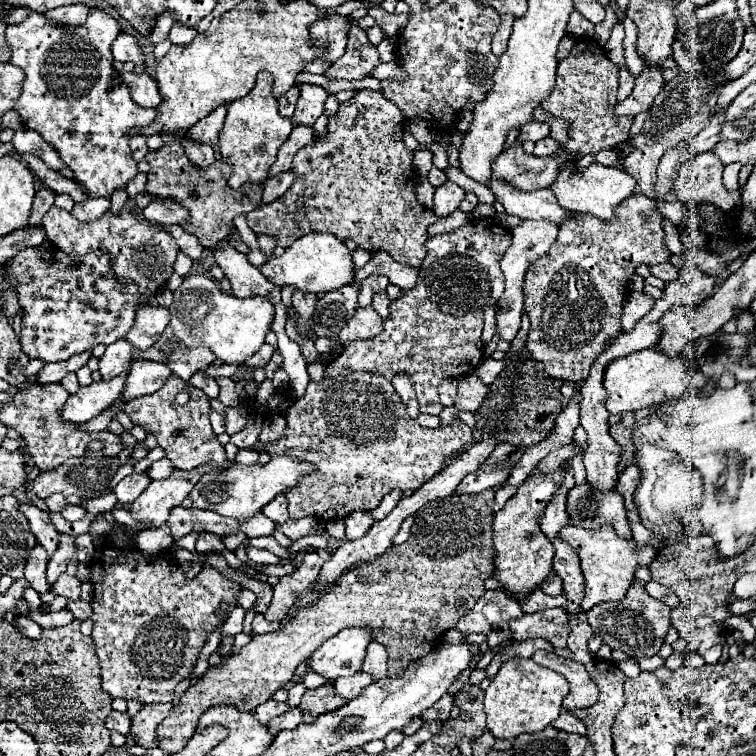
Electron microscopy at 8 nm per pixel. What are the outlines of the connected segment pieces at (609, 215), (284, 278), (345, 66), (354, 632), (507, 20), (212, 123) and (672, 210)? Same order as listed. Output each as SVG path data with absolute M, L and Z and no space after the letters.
M566 162L564 168L560 168L552 184L552 190L562 208L568 208L574 212L588 212L600 220L612 220L616 218L616 208L620 206L620 202L624 202L634 194L634 186L636 186L634 176L630 176L624 168L592 164L582 170L582 168L576 168L576 164Z
M308 232L304 236L300 236L290 248L286 248L286 252L278 258L270 258L260 272L272 280L278 286L284 284L292 284L302 292L314 292L314 294L324 294L330 290L336 290L344 284L352 282L352 272L354 272L354 264L352 264L352 256L350 250L346 248L344 242L336 240L336 236L332 234L316 234L316 232Z
M352 26L348 32L348 46L344 56L338 58L326 70L326 76L344 78L344 80L362 80L372 76L378 64L380 64L378 48L368 40L366 30Z
M346 628L326 640L312 656L310 666L314 672L332 680L360 672L366 658L366 646L372 642L372 628Z
M502 16L502 22L498 26L498 32L492 38L492 52L496 56L500 56L508 44L510 32L512 32L512 24L514 24L514 16Z
M228 104L218 106L214 112L210 112L210 114L208 114L206 118L202 118L198 124L194 124L194 126L186 132L186 136L188 136L188 138L194 138L194 140L204 140L206 144L218 142L220 130L222 130L222 126L224 126L226 108L228 108Z
M666 202L666 204L660 204L658 210L662 212L662 216L666 216L670 222L674 222L676 226L682 224L680 220L684 220L688 216L688 208L684 206L684 202Z

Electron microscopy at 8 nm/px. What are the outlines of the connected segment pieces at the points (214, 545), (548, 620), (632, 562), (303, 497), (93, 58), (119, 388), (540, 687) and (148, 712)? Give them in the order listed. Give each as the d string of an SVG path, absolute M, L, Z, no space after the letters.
M200 534L196 540L196 552L210 552L210 550L224 550L222 540L216 534Z
M546 608L534 614L524 614L520 620L512 620L514 640L544 638L556 648L566 648L570 634L568 612L564 608Z
M566 524L560 530L560 538L566 540L572 548L576 548L580 562L582 562L582 572L586 578L586 592L584 592L584 600L582 600L584 612L590 610L598 602L622 600L634 582L636 568L650 566L656 558L656 550L652 548L652 544L646 544L646 546L634 544L634 540L626 540L626 538L618 536L610 524L602 524L596 530L584 530L574 524Z
M308 364L310 384L302 398L298 398L288 410L288 428L286 434L268 446L260 442L254 446L256 450L268 450L274 454L292 454L300 460L308 460L316 464L316 472L300 480L296 490L285 492L288 512L292 520L312 516L330 520L346 520L348 514L356 510L372 510L380 504L382 496L392 490L416 490L424 482L428 482L436 472L442 470L446 456L470 444L470 426L462 420L440 428L422 428L416 420L412 420L406 412L406 404L396 394L390 380L376 376L372 372L350 372L340 378L332 378L326 374L324 364Z
M92 10L86 22L76 28L54 26L36 12L30 12L24 22L10 24L6 28L6 42L12 50L10 60L26 74L24 92L14 106L16 112L20 114L26 128L36 130L48 144L52 144L60 152L60 158L74 172L74 180L84 184L92 198L110 198L114 190L126 188L128 182L138 174L138 164L128 148L126 132L130 128L148 126L156 118L156 110L140 108L130 98L128 88L122 88L120 80L116 80L116 70L112 70L114 58L110 46L120 32L120 22L102 10Z
M128 374L116 376L108 382L98 380L98 382L92 382L90 386L82 386L76 394L68 398L62 410L64 420L80 424L80 422L88 422L90 418L98 416L102 410L106 410L112 402L116 402L122 396L126 378Z
M510 658L490 680L484 696L484 712L488 730L494 738L516 738L522 732L538 732L552 724L568 694L568 682L554 670L536 664L532 658Z
M172 702L142 706L142 710L132 718L132 728L130 728L130 734L136 738L136 744L144 748L158 748L156 728L170 714L170 710Z

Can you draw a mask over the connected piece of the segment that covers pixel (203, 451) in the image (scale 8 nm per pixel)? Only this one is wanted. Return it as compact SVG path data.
M170 376L168 382L150 396L140 396L130 400L124 410L130 416L130 420L138 426L142 426L146 432L152 432L158 440L158 444L166 450L166 456L172 460L174 468L180 470L192 470L200 464L214 464L214 466L228 466L230 460L226 456L224 446L218 442L218 436L214 434L208 412L210 412L210 400L202 390L192 388L190 390L190 402L186 406L178 406L174 402L174 396L184 388L186 384L178 376Z

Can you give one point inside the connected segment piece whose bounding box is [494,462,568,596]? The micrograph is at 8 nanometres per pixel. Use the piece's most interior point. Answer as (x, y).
(524, 555)

